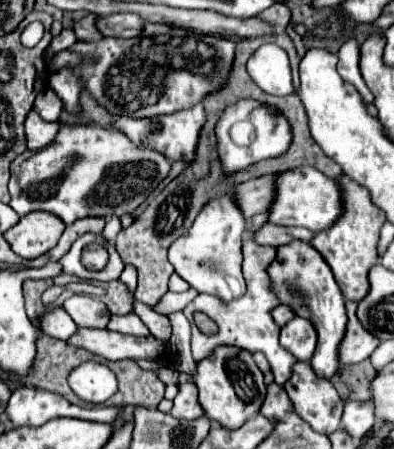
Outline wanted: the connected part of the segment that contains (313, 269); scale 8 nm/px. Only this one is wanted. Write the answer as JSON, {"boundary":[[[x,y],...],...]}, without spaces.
{"boundary":[[[292,241],[290,245],[278,247],[278,255],[268,269],[268,275],[272,281],[272,289],[278,293],[280,301],[290,305],[296,311],[296,315],[306,317],[314,323],[318,331],[318,345],[310,359],[310,365],[316,377],[330,381],[340,369],[338,349],[344,339],[346,323],[348,323],[346,309],[344,309],[344,297],[340,293],[338,283],[334,281],[332,269],[312,245],[306,245],[302,241]]]}

